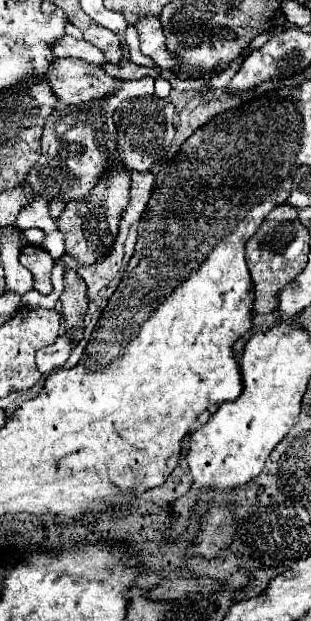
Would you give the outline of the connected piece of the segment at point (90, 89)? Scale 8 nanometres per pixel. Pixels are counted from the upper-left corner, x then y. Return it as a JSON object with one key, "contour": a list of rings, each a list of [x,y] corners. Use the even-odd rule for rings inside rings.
{"contour":[[[58,58],[48,70],[48,84],[54,96],[66,104],[112,96],[120,82],[120,78],[108,76],[100,66],[78,58]]]}

